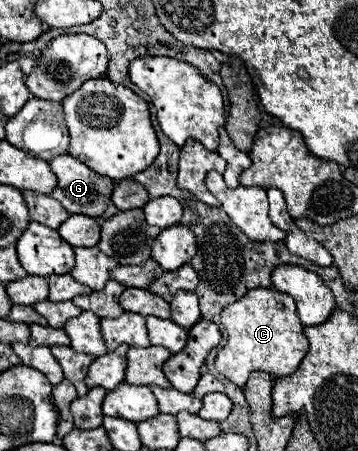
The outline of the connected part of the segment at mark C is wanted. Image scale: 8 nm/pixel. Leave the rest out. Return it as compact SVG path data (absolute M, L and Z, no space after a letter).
M256 288L254 292L248 292L242 300L226 306L222 310L222 326L228 330L228 342L218 350L216 356L216 370L228 378L238 388L244 388L248 376L256 370L268 372L272 378L284 378L298 370L298 364L308 354L308 338L304 334L304 326L298 318L296 304L290 296L284 296L282 292L274 288Z

